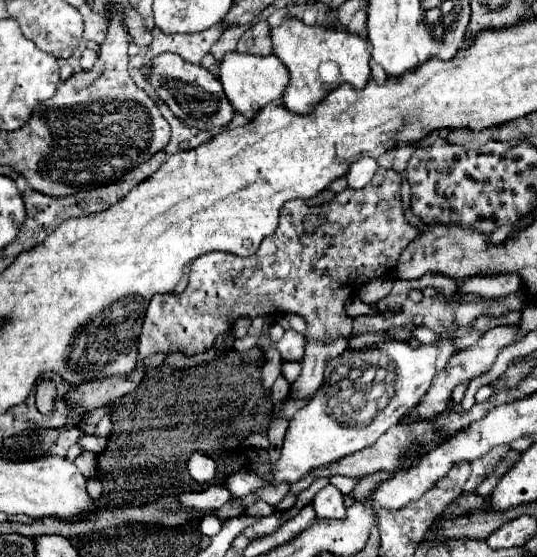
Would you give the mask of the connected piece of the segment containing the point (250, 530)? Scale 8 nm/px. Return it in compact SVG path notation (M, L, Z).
M281 511L269 515L269 517L263 517L263 519L259 519L257 523L253 523L251 527L247 527L247 529L243 531L243 535L251 537L251 539L253 539L253 537L261 537L261 535L271 535L273 531L279 529L279 517L281 517Z

